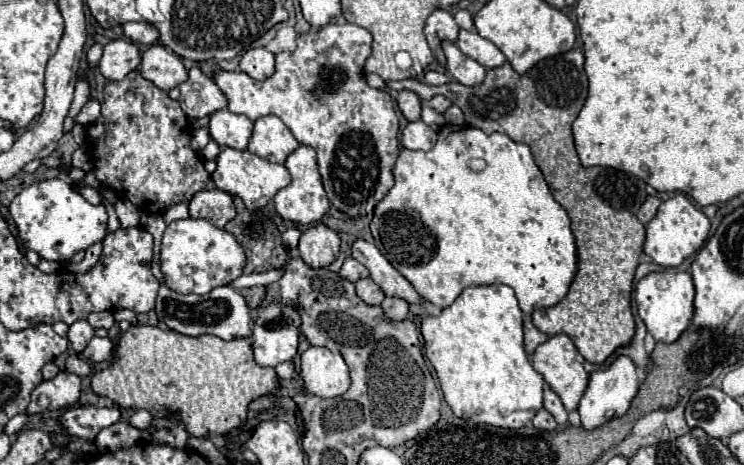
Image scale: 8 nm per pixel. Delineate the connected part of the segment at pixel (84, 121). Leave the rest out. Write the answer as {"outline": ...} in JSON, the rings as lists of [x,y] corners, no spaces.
{"outline":[[[88,101],[82,111],[74,117],[74,123],[80,123],[80,125],[92,125],[100,115],[100,103],[98,101]]]}

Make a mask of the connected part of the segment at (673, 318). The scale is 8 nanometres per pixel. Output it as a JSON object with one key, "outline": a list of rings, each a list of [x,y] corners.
{"outline":[[[658,271],[648,273],[636,283],[638,315],[644,321],[654,341],[674,343],[690,325],[694,315],[694,283],[690,273],[684,271]]]}

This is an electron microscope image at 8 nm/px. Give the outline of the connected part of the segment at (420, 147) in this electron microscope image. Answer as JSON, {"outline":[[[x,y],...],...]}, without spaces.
{"outline":[[[412,121],[402,131],[402,147],[404,149],[416,149],[416,151],[428,151],[434,147],[438,135],[434,129],[430,129],[424,121]]]}

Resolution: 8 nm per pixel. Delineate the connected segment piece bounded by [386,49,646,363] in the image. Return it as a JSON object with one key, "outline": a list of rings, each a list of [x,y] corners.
{"outline":[[[572,49],[568,53],[548,57],[540,63],[536,63],[524,75],[518,75],[510,63],[504,63],[502,67],[488,69],[486,79],[480,85],[472,85],[472,87],[462,85],[458,81],[440,85],[440,87],[428,87],[428,85],[420,83],[418,79],[388,81],[386,85],[394,91],[410,89],[422,101],[428,101],[434,95],[446,95],[454,105],[458,105],[464,111],[466,125],[478,127],[486,133],[494,133],[494,131],[504,133],[512,141],[520,141],[530,147],[536,165],[540,167],[544,179],[548,181],[550,193],[568,211],[568,217],[572,221],[572,233],[576,237],[576,253],[578,253],[578,271],[574,275],[568,295],[554,307],[536,309],[532,313],[532,323],[546,335],[566,333],[568,337],[572,337],[580,355],[590,363],[604,363],[606,357],[610,353],[614,353],[620,345],[628,345],[634,335],[634,317],[630,311],[632,281],[634,281],[634,271],[638,265],[638,257],[642,253],[642,243],[644,243],[644,225],[636,219],[636,211],[640,209],[640,205],[646,199],[646,183],[640,177],[626,175],[616,169],[582,167],[580,165],[580,159],[574,149],[572,123],[578,117],[578,113],[586,101],[586,89],[588,89],[582,51]]]}

